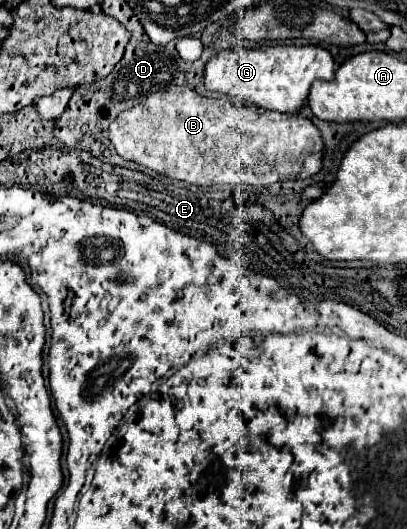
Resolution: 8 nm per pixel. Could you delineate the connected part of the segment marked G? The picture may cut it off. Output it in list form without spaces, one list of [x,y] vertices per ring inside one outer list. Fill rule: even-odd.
[[[269,46],[249,50],[221,50],[205,64],[203,84],[207,90],[241,98],[265,110],[295,114],[307,94],[313,80],[333,80],[335,76],[333,56],[319,46]]]

